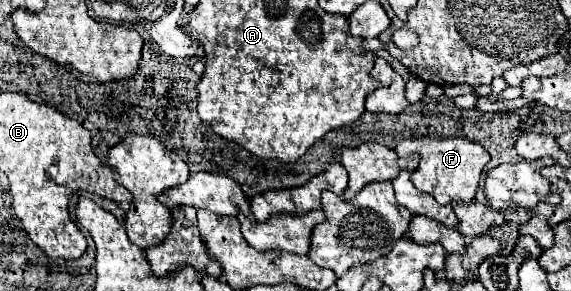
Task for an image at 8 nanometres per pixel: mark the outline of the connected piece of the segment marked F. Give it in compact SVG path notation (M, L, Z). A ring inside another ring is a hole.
M460 136L404 138L396 144L396 152L398 152L398 156L406 156L406 154L412 154L412 152L420 154L420 164L412 172L410 180L420 192L426 192L426 194L434 196L434 200L438 204L450 204L454 200L470 202L478 192L482 170L490 162L490 154L484 146L480 146L478 142L472 142L468 138L460 138Z

